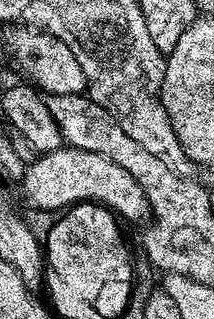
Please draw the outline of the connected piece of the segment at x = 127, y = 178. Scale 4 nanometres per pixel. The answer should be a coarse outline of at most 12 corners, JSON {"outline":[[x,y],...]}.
{"outline":[[52,150],[24,174],[38,209],[99,202],[149,217],[143,188],[114,160]]}

